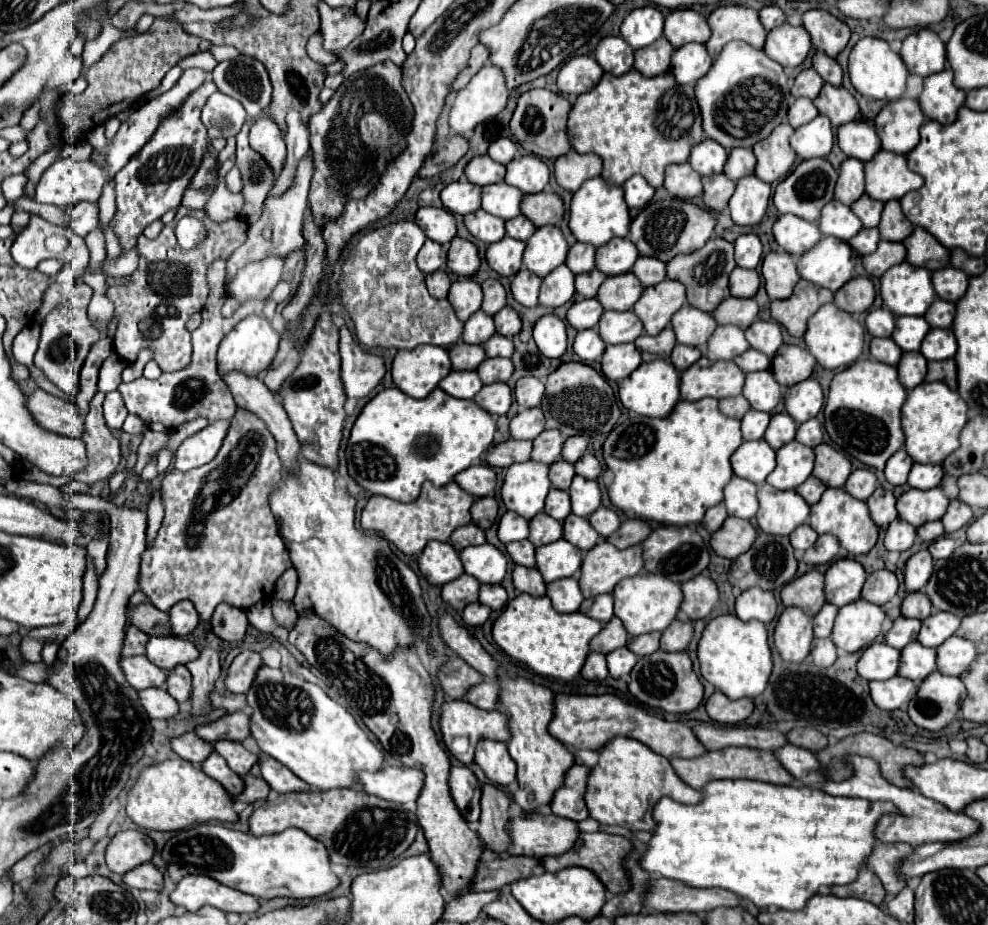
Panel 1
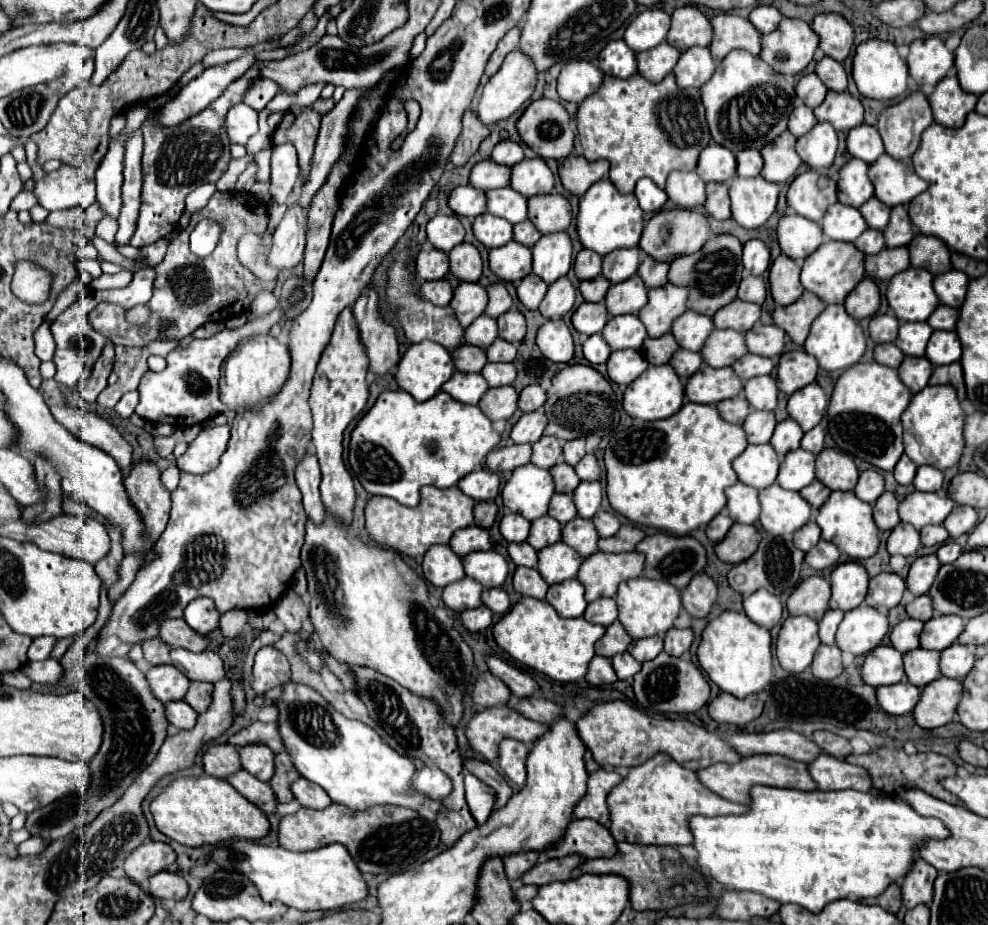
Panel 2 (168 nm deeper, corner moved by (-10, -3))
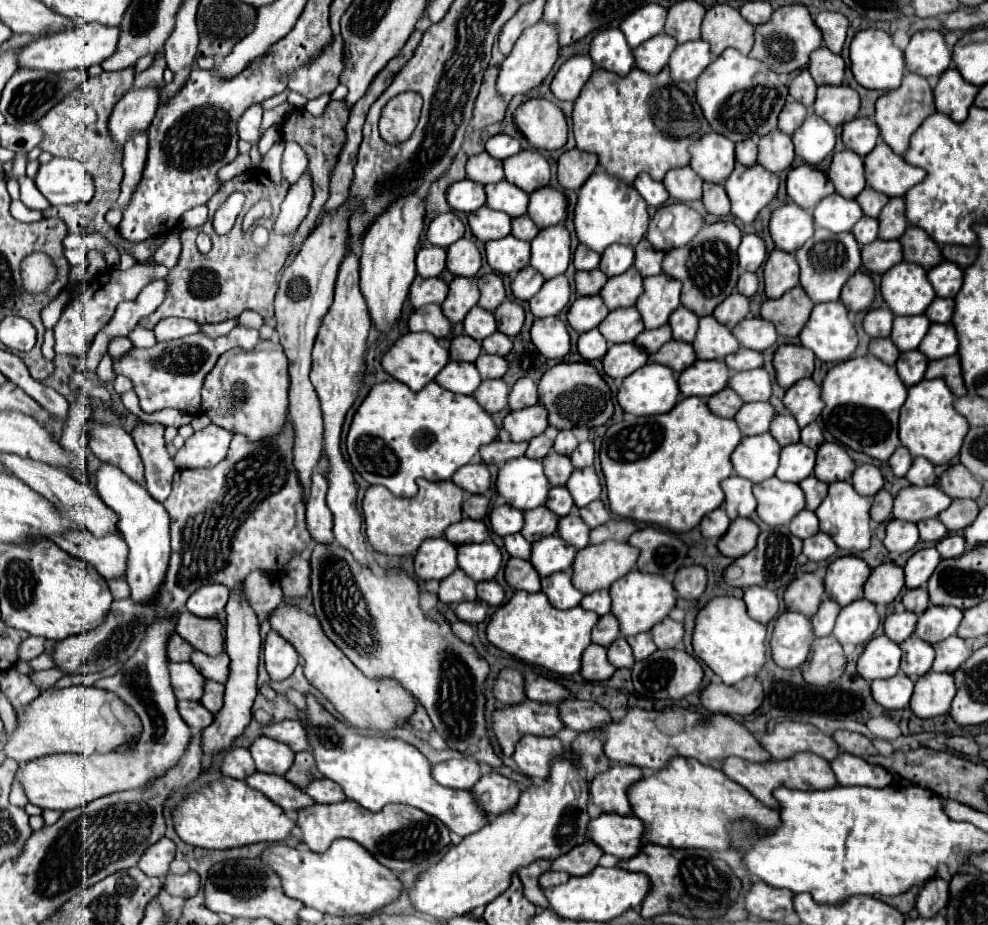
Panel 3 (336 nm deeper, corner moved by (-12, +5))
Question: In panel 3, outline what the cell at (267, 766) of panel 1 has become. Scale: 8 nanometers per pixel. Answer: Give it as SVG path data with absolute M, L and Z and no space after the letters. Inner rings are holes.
M319 778L319 780L313 780L305 792L317 802L317 804L335 804L335 802L343 802L347 800L347 796L343 794L341 786L327 780L327 778Z

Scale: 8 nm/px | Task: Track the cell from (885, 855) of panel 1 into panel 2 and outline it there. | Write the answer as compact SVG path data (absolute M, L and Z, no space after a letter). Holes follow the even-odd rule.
M915 860L911 872L903 878L903 904L905 908L913 908L919 904L929 904L933 900L933 882L937 878L937 870L929 866L925 860Z

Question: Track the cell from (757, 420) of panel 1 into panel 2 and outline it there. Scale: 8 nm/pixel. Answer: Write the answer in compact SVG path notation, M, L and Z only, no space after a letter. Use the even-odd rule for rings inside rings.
M753 410L743 422L749 444L767 444L773 436L775 426L777 422L773 412L761 412L761 410Z

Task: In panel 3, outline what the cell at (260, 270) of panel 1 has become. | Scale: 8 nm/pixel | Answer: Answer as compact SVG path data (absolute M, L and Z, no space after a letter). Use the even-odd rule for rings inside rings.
M303 174L287 192L283 204L281 204L281 212L273 224L275 234L279 236L289 236L293 238L297 234L299 224L303 222L303 218L307 216L309 204L313 198L313 190L311 190L311 180L307 178L307 174Z

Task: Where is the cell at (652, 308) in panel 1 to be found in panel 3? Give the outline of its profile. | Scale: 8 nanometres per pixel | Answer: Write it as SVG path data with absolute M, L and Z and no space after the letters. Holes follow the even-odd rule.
M667 274L649 276L643 280L645 292L637 300L637 310L643 316L645 328L659 328L667 324L671 312L681 304L681 282L675 278L669 278Z

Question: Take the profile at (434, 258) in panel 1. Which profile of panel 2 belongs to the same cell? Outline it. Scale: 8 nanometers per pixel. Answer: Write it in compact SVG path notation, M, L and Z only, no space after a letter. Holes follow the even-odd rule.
M421 250L415 260L415 272L421 280L439 280L449 272L449 258L441 250Z

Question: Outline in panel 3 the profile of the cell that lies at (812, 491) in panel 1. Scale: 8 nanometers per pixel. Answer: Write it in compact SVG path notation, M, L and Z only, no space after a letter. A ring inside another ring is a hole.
M815 476L805 478L799 486L801 486L801 490L805 492L805 498L807 498L807 510L817 510L817 506L827 496L827 488L829 488L825 482L817 480Z

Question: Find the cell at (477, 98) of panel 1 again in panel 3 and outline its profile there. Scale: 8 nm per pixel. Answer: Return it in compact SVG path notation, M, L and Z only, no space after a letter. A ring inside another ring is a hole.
M537 22L535 26L527 28L519 40L515 42L511 54L503 60L497 76L497 92L499 96L509 102L517 94L527 94L531 88L537 88L547 74L551 72L555 60L559 56L559 44L557 44L557 34L553 26L547 26L543 22Z

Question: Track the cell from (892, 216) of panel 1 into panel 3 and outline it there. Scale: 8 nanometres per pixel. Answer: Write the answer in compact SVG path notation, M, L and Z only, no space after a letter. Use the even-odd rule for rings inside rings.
M891 198L889 204L879 214L879 238L881 240L897 240L903 236L907 228L905 218L905 202L903 198Z

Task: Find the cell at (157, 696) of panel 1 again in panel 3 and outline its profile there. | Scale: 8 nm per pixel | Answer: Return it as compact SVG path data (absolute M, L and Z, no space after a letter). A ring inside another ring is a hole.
M179 700L177 702L177 710L181 714L181 718L187 722L187 726L191 730L203 730L211 724L211 718L213 714L207 712L201 702L195 702L195 700Z

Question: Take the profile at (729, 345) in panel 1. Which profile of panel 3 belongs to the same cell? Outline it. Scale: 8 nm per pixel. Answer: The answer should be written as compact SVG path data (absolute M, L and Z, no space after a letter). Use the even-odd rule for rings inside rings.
M707 316L699 322L693 348L697 358L701 360L723 360L725 356L739 350L739 340L731 334L727 326L719 324L713 316Z

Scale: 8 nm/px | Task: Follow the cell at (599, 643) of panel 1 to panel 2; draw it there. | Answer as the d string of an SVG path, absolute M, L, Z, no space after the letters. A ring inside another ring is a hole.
M617 620L617 622L613 622L611 626L607 626L603 638L597 640L595 654L605 656L605 658L613 658L613 654L625 652L629 644L631 644L631 636L625 632L623 624Z

